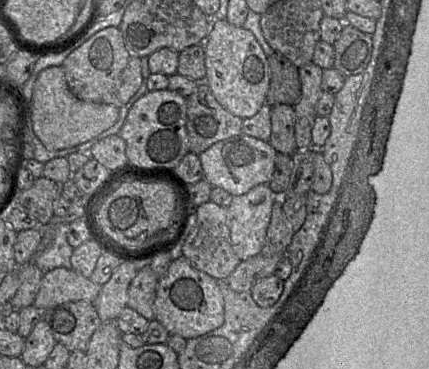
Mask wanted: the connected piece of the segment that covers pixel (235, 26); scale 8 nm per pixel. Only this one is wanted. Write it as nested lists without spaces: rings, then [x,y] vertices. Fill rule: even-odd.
[[[217,17],[211,19],[210,26],[203,40],[205,82],[212,92],[225,107],[239,116],[255,112],[268,100],[271,65],[268,52],[257,39],[254,31],[242,21],[232,21],[228,17]]]

